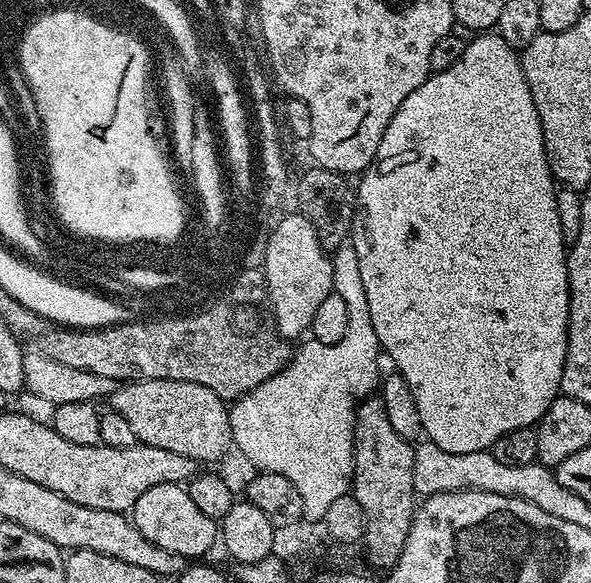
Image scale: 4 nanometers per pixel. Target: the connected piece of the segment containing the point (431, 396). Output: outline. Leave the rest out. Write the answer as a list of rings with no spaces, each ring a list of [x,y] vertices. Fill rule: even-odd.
[[[483,31],[472,36],[467,41],[465,51],[453,67],[449,67],[440,73],[432,73],[405,103],[401,103],[399,110],[393,115],[389,127],[385,127],[385,135],[377,147],[377,156],[371,162],[370,167],[364,169],[357,181],[357,204],[355,207],[355,221],[351,225],[349,240],[357,251],[357,260],[361,262],[361,283],[365,283],[365,299],[369,299],[369,319],[373,319],[373,331],[377,331],[379,348],[384,354],[387,353],[395,360],[394,368],[409,383],[409,391],[413,391],[413,403],[417,403],[417,412],[421,415],[421,423],[426,440],[432,441],[437,447],[449,452],[481,452],[490,450],[501,435],[509,431],[526,429],[534,426],[545,415],[545,411],[554,403],[555,398],[560,396],[561,371],[565,367],[565,355],[567,354],[567,328],[569,327],[569,279],[567,278],[567,254],[569,252],[568,242],[563,239],[561,231],[561,219],[557,219],[557,182],[551,176],[551,168],[545,155],[545,143],[541,131],[541,119],[537,119],[537,111],[533,107],[533,95],[529,91],[529,83],[523,74],[523,62],[520,54],[505,39],[499,37],[498,32]]]

